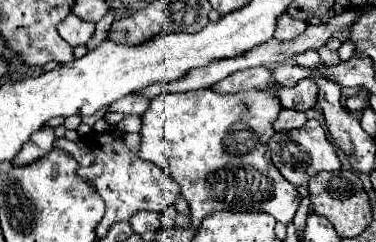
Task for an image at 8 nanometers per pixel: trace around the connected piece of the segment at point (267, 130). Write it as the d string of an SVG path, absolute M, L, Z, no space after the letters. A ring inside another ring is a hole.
M274 85L266 90L238 92L238 94L218 94L212 88L182 92L182 94L160 94L156 96L148 110L142 114L142 144L138 156L146 162L162 168L172 180L180 184L180 192L190 206L190 226L200 226L200 222L216 212L216 210L234 210L234 212L266 212L274 216L284 226L292 224L292 218L300 206L302 196L298 190L286 182L280 172L276 172L270 152L268 140L274 134L272 122L280 112L278 96L274 94Z

